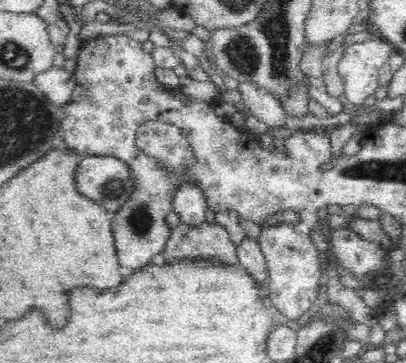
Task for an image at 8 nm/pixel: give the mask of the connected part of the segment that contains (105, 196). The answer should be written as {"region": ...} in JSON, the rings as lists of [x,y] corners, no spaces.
{"region":[[[83,156],[78,162],[80,194],[103,206],[113,215],[134,194],[136,184],[128,164],[111,156]]]}

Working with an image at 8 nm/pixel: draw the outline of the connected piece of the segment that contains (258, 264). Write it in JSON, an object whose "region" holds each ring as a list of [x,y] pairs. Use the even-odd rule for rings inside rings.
{"region":[[[244,237],[237,246],[237,252],[238,262],[256,279],[256,285],[260,289],[268,287],[267,262],[261,250],[259,239]]]}

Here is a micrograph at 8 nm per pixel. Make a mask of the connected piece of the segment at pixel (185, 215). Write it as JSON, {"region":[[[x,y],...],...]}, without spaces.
{"region":[[[192,178],[190,182],[180,184],[174,193],[172,206],[184,224],[197,225],[206,220],[206,195]]]}

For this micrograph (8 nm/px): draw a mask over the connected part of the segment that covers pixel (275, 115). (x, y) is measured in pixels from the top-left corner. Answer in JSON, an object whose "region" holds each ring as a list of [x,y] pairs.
{"region":[[[239,82],[239,92],[246,107],[260,122],[273,128],[284,128],[288,119],[281,102],[265,88],[251,82]]]}

